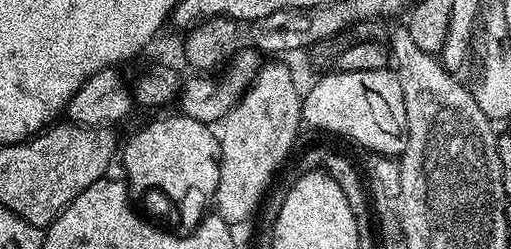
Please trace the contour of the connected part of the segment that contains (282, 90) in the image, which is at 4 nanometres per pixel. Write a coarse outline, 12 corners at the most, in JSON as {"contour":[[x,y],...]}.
{"contour":[[278,59],[220,122],[212,205],[251,220],[291,156],[303,94]]}

